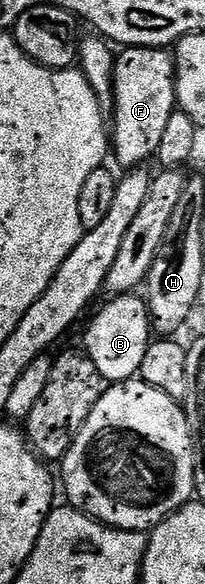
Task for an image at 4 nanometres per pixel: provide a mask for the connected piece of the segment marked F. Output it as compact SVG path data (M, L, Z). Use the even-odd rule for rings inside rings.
M124 47L116 53L112 80L116 111L110 121L110 149L124 167L140 167L152 161L162 140L162 131L172 113L177 112L176 58L167 48Z

